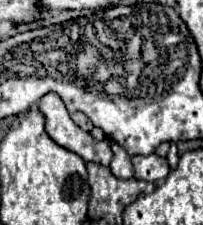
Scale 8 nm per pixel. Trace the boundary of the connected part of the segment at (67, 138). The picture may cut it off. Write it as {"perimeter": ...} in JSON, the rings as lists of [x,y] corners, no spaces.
{"perimeter":[[[58,94],[42,96],[38,106],[46,118],[46,132],[56,144],[78,154],[85,162],[109,166],[112,160],[110,139],[96,141],[90,133],[76,126]]]}

